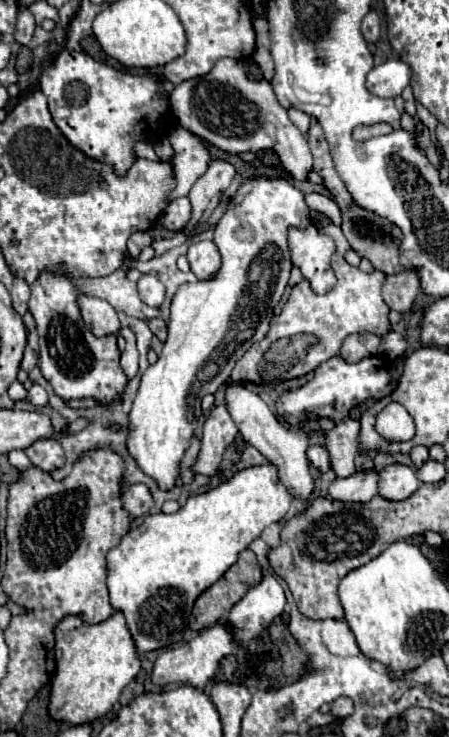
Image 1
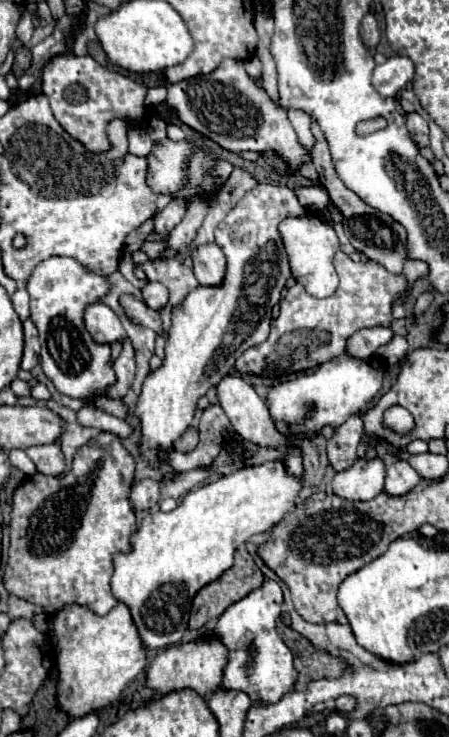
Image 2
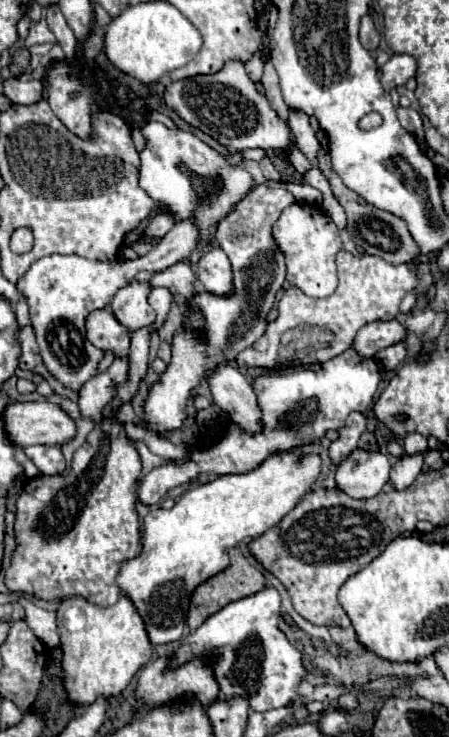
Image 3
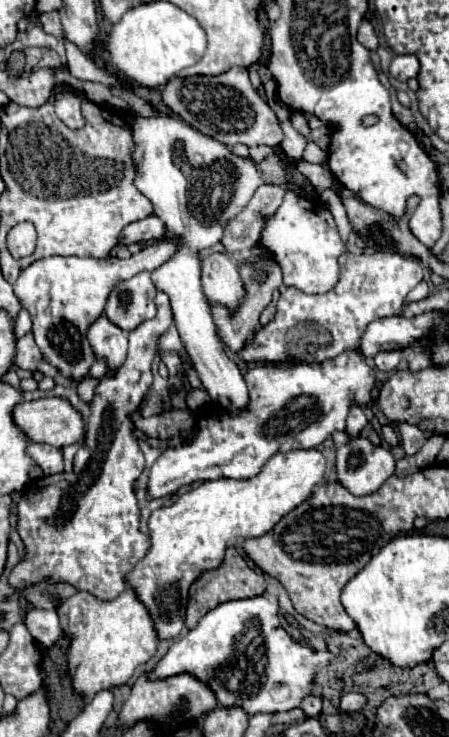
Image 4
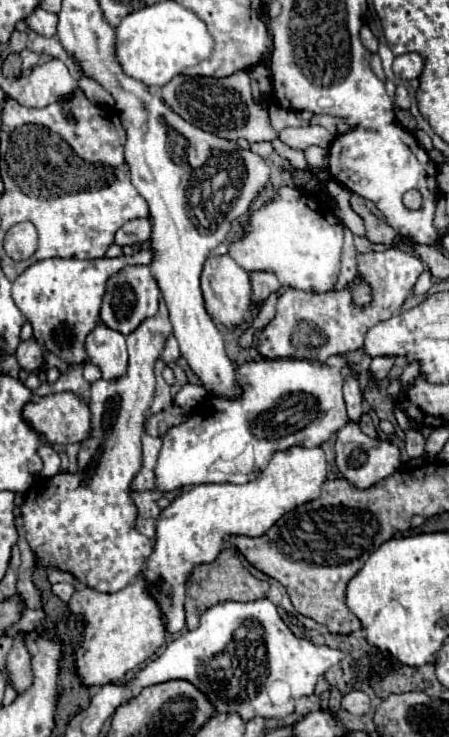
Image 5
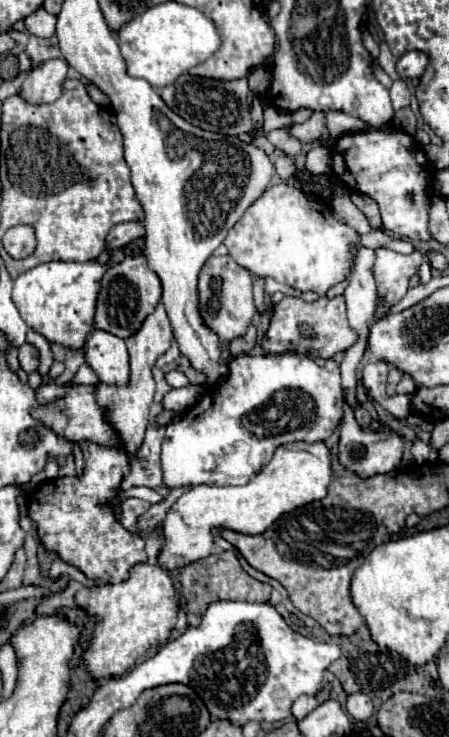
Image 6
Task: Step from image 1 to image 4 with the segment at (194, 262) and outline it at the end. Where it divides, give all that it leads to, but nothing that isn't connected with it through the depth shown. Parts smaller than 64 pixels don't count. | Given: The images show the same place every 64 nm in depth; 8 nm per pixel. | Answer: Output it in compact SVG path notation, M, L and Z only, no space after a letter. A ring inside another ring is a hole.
M212 254L202 260L202 288L210 306L222 304L232 314L246 296L238 264L226 254Z

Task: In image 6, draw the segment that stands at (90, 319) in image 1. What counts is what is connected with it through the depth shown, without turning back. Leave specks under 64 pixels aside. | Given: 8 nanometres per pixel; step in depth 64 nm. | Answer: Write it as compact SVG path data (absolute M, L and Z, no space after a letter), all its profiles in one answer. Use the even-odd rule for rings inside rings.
M94 330L86 338L86 364L94 370L98 380L108 386L124 386L130 380L128 352L122 338Z

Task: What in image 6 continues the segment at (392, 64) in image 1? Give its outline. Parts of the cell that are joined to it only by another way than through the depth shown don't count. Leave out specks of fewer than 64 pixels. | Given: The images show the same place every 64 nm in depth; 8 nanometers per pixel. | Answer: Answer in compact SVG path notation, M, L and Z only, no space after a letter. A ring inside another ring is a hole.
M412 50L412 52L406 52L398 64L396 64L396 70L402 78L420 78L424 74L428 66L428 54L420 52L420 50Z

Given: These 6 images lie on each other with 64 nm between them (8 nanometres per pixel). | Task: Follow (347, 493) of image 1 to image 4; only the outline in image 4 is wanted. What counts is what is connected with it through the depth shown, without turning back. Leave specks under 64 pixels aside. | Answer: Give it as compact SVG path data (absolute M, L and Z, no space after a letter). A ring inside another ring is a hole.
M334 432L332 440L334 440L334 448L336 448L338 478L354 496L364 496L364 494L376 492L382 486L382 482L386 482L394 474L396 460L394 460L394 454L390 452L390 448L374 446L368 438L362 438L362 436L350 438L346 432Z

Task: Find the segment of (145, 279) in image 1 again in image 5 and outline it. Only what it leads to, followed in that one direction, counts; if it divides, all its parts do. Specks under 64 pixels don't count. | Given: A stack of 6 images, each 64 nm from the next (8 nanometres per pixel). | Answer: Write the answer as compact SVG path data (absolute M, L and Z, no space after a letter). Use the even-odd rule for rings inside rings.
M160 300L158 314L146 318L126 336L130 356L126 376L92 384L92 436L80 444L80 470L76 474L38 478L28 488L22 504L26 540L38 560L72 572L80 582L98 592L116 592L128 586L152 552L150 540L134 530L136 506L130 498L130 482L142 464L140 438L154 400L154 362L160 358L170 334L168 310L164 300Z

